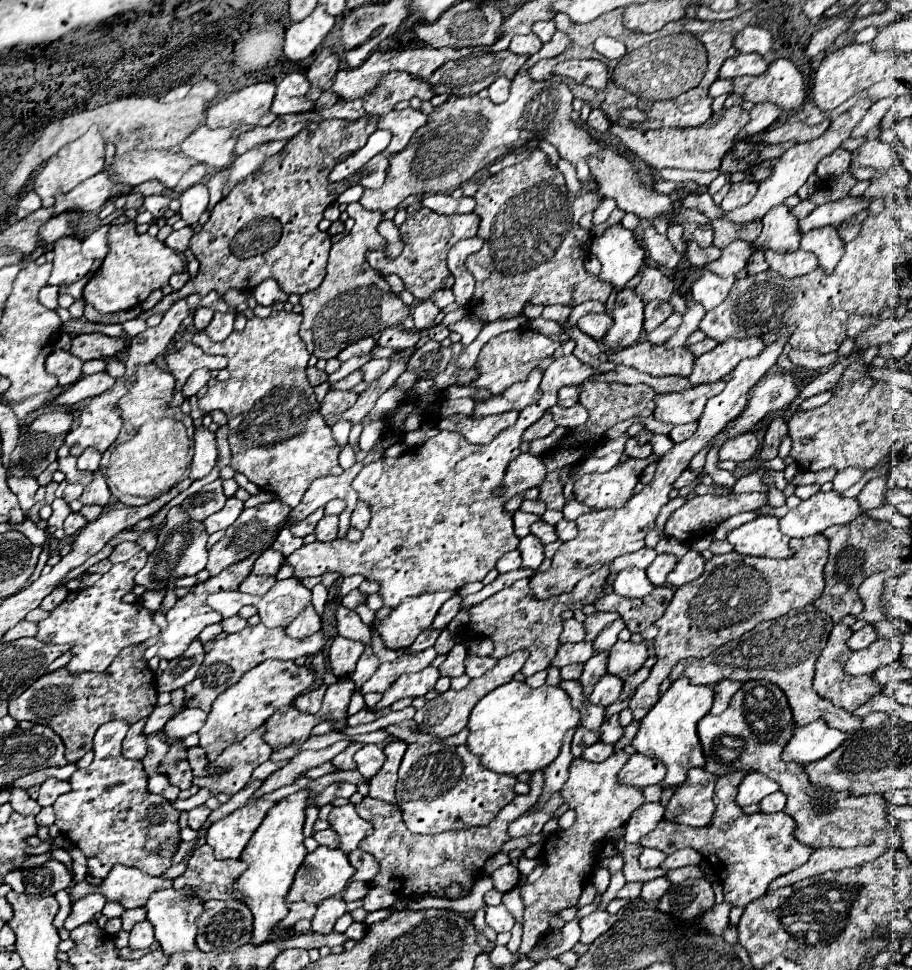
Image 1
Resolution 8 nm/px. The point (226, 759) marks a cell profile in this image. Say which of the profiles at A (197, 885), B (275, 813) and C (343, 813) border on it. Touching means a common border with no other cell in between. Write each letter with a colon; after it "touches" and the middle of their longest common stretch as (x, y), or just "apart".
A: apart
B: apart
C: apart

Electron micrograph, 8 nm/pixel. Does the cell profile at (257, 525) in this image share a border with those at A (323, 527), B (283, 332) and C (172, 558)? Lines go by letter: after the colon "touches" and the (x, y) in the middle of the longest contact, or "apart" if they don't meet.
A: apart
B: touches (282, 504)
C: touches (207, 559)

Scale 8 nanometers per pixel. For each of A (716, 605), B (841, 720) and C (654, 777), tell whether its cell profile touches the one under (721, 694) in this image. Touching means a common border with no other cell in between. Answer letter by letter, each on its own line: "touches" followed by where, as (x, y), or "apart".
A: apart
B: touches (728, 679)
C: apart

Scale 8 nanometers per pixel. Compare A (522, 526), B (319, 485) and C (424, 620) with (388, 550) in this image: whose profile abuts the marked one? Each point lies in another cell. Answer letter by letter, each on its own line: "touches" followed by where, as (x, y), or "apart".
A: touches (513, 527)
B: touches (358, 473)
C: touches (421, 593)

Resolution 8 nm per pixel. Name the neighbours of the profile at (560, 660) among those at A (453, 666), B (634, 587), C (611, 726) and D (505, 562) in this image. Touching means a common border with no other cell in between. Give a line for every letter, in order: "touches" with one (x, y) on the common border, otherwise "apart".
A: apart
B: apart
C: apart
D: apart

